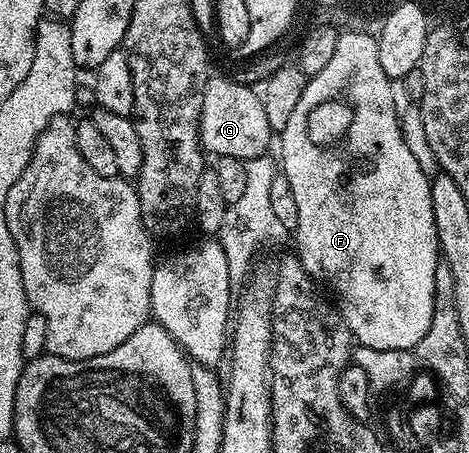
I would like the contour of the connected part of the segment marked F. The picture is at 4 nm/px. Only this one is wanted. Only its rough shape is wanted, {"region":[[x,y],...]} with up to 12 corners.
{"region":[[376,35],[279,132],[304,271],[412,351],[442,261]]}

